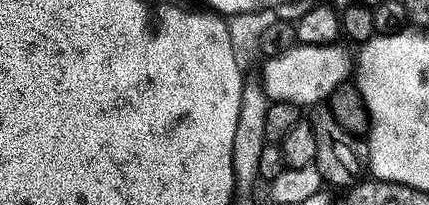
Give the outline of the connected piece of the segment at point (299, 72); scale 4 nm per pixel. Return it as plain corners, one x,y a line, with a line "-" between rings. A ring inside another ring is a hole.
296,44
292,50
285,52
285,56
277,56
276,58
266,59
267,67
263,70
263,78
261,77
261,85
263,91
267,93
267,97
272,102
288,102
300,108
314,108
320,104
326,103
333,96
333,92
337,92
341,87
348,85
350,76
353,74
353,66
351,70
351,58
342,50
342,45
333,46
301,46

